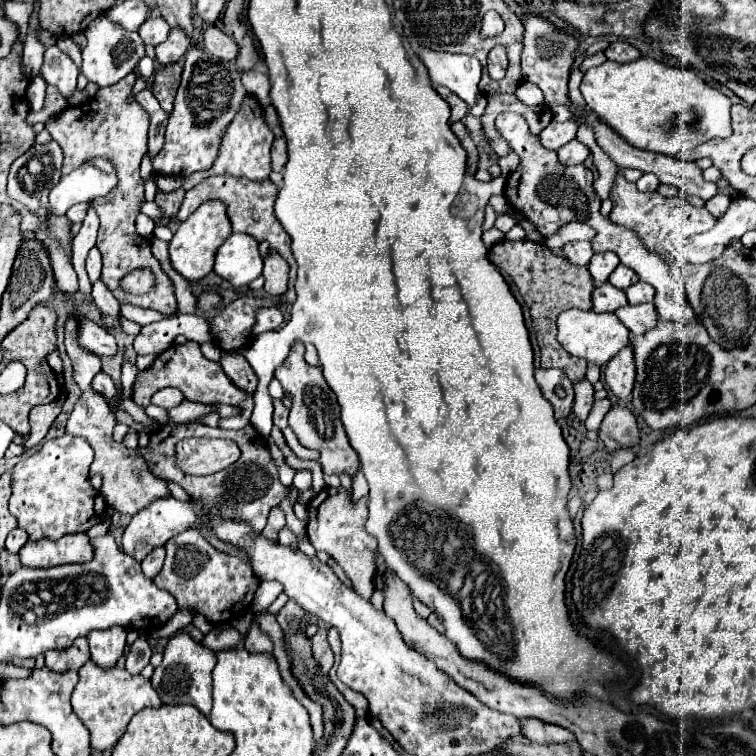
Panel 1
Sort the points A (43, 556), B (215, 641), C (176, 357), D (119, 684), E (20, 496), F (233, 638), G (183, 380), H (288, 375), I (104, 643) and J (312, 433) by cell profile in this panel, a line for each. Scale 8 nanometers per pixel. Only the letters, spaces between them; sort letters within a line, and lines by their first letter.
A
B F
C G
D
E
H J
I

